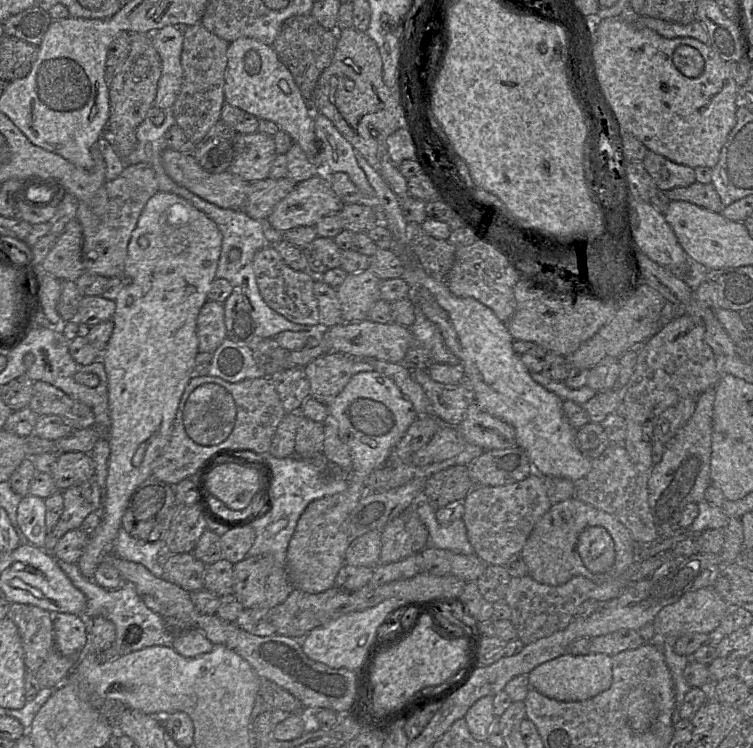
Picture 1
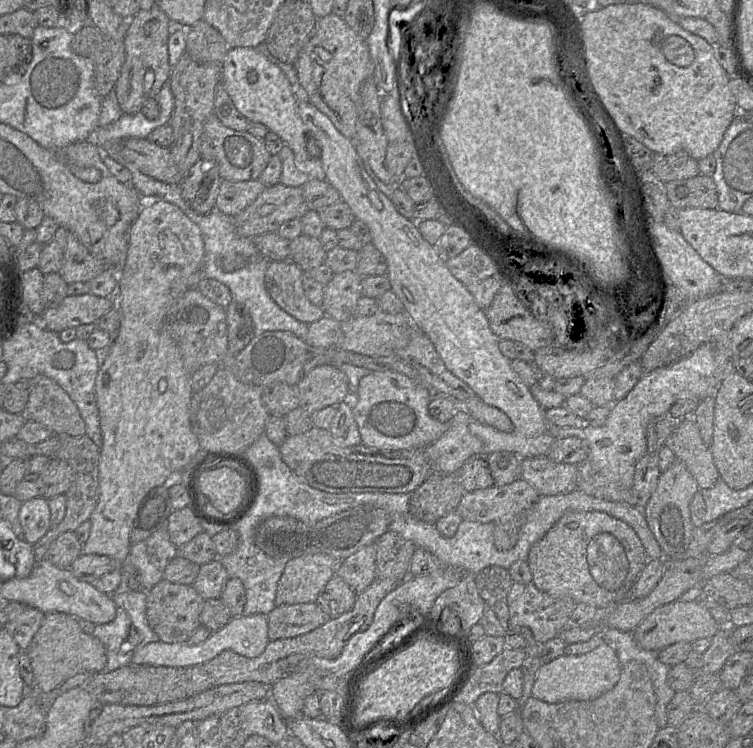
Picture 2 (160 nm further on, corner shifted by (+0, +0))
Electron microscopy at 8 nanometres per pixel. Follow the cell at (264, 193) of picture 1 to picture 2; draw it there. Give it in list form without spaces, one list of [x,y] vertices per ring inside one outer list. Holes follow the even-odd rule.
[[[258,179],[241,182],[222,180],[215,208],[234,217],[253,203],[265,188],[266,186]]]

